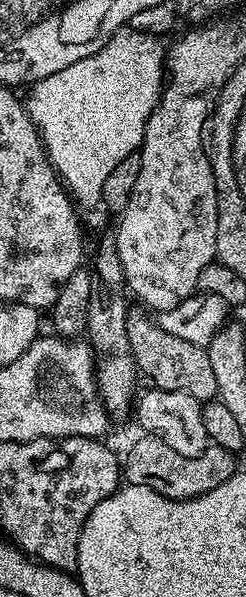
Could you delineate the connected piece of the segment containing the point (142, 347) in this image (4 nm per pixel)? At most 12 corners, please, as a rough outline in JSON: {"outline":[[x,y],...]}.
{"outline":[[126,317],[130,355],[159,391],[217,396],[205,347]]}

